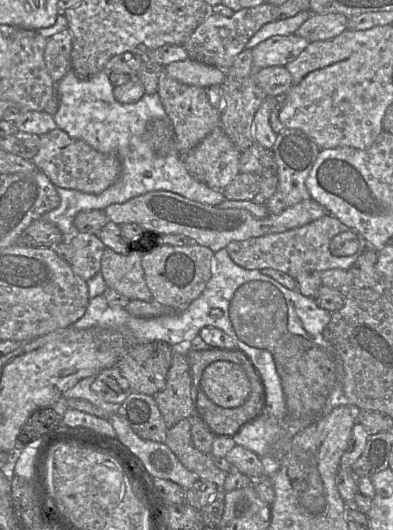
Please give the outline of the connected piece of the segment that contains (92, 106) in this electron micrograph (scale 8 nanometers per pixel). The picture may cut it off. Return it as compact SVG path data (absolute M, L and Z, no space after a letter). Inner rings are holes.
M70 69L55 86L59 105L53 119L57 128L65 131L71 138L86 142L98 152L116 155L121 162L117 180L99 194L57 187L60 204L41 219L56 225L63 233L64 241L69 241L79 233L74 226L77 213L104 210L111 204L124 203L147 192L170 191L209 205L217 205L225 200L222 191L209 188L188 173L181 155L175 149L165 156L159 156L150 148L147 123L153 119L168 119L159 95L145 93L136 102L120 103L113 96L114 86L108 73L103 70L90 79L82 80Z

